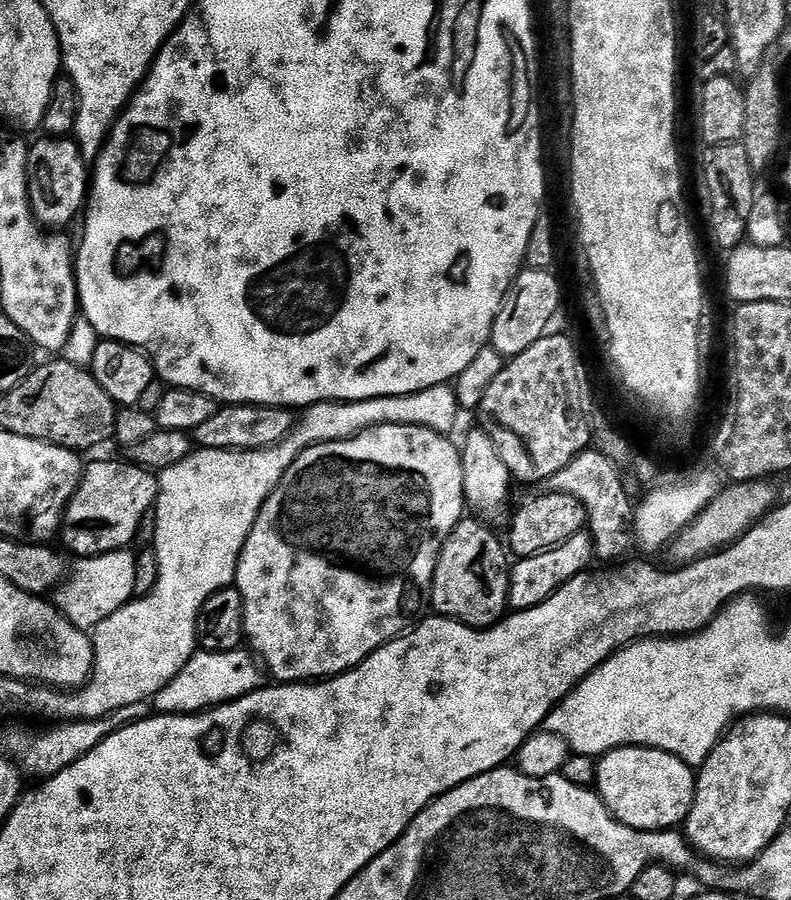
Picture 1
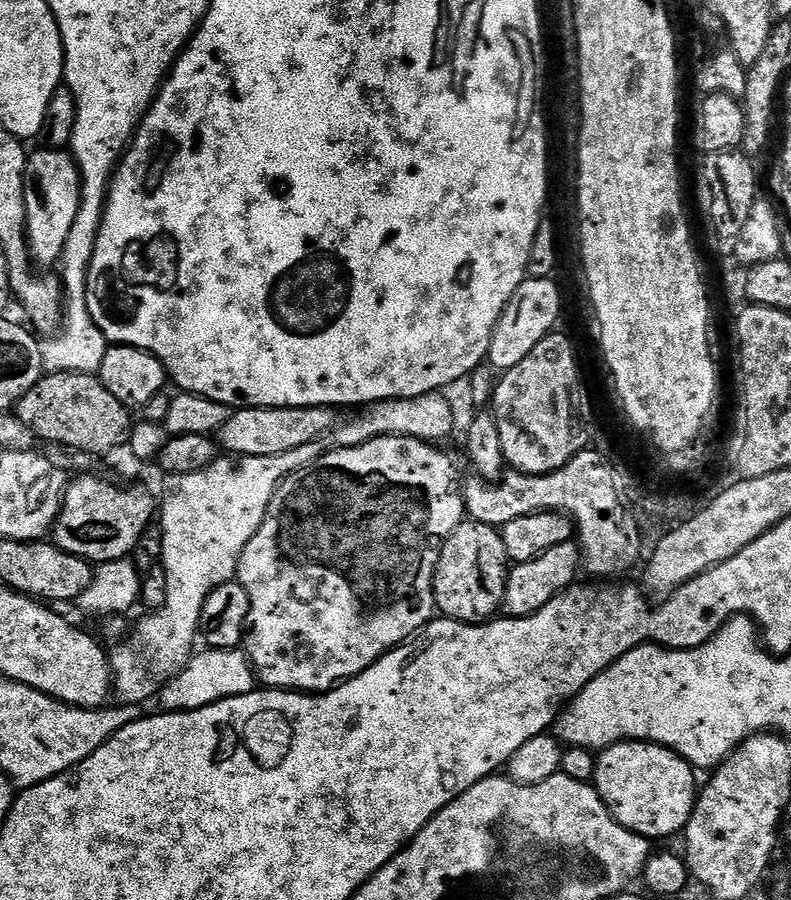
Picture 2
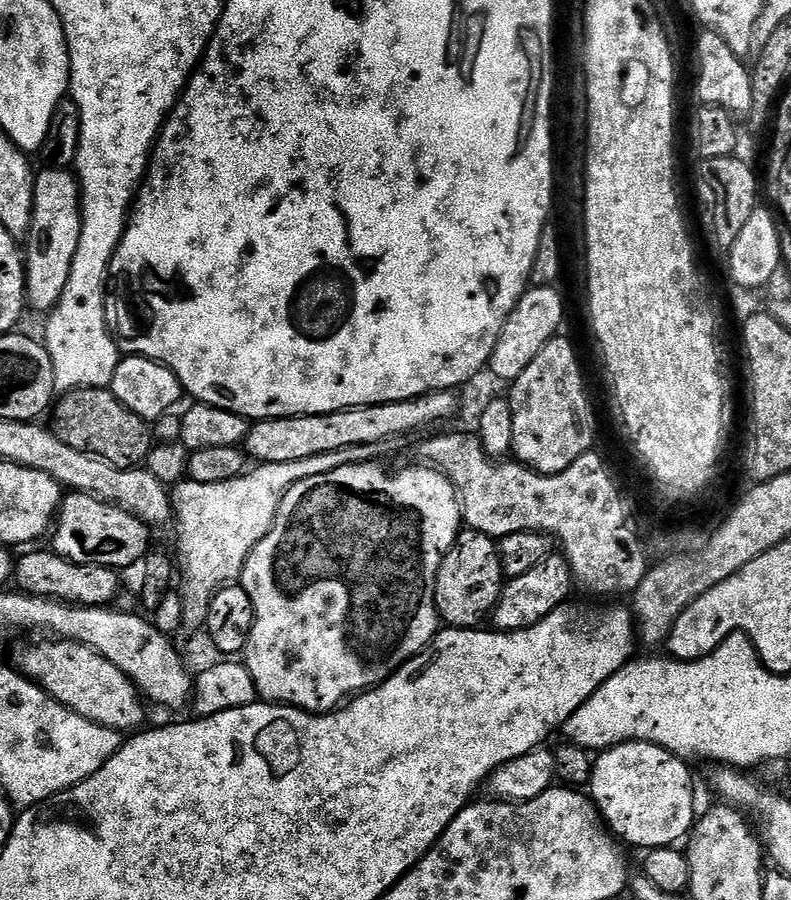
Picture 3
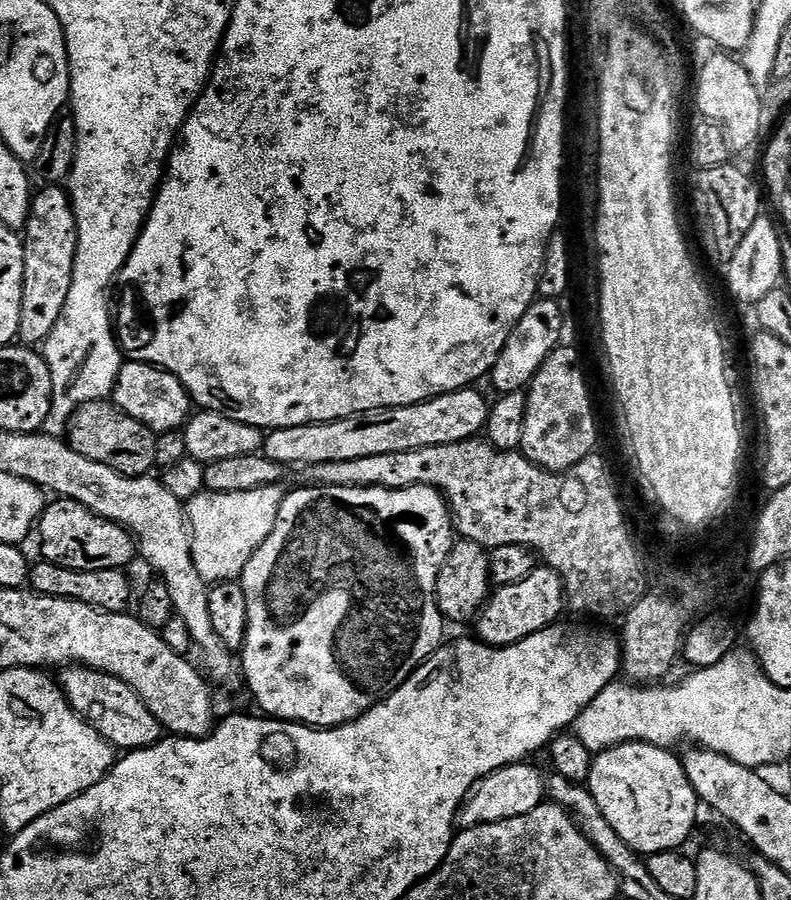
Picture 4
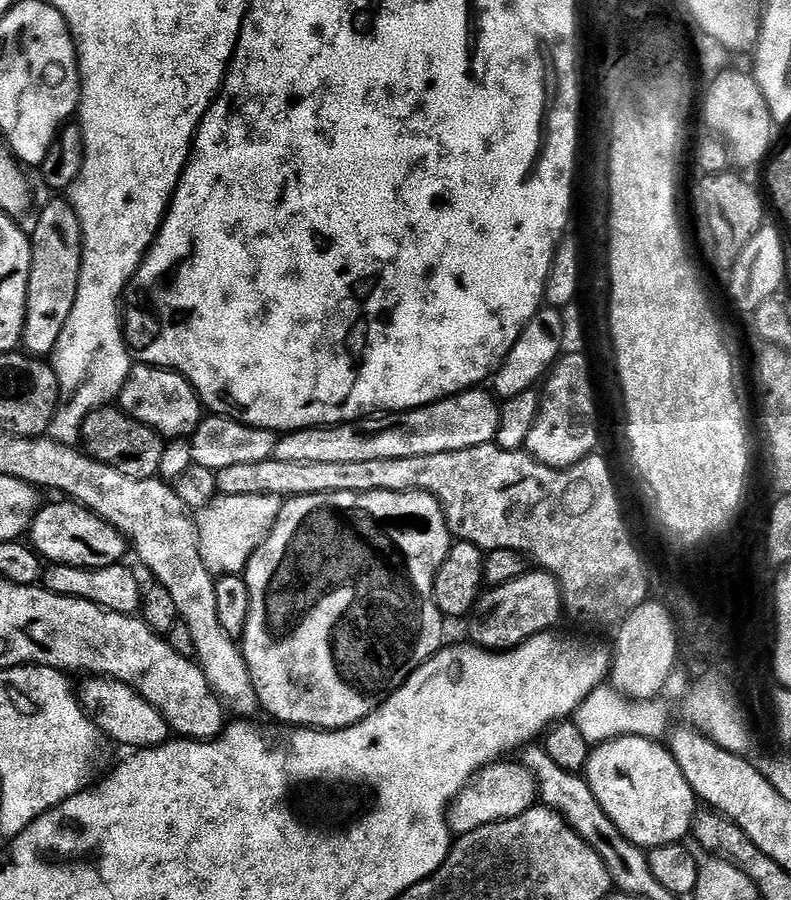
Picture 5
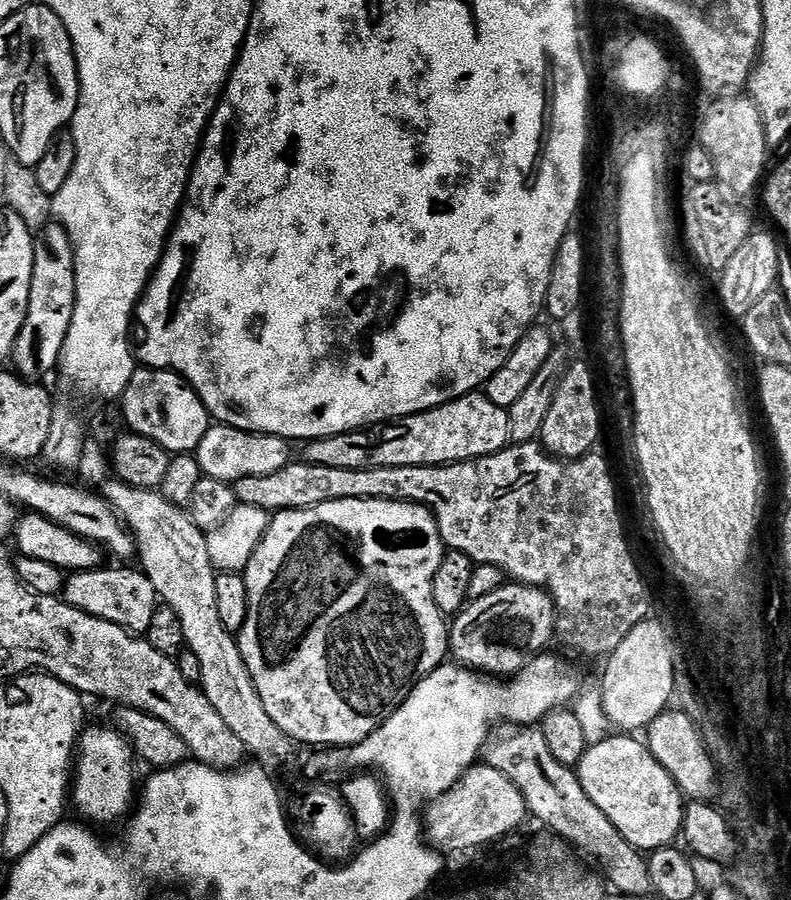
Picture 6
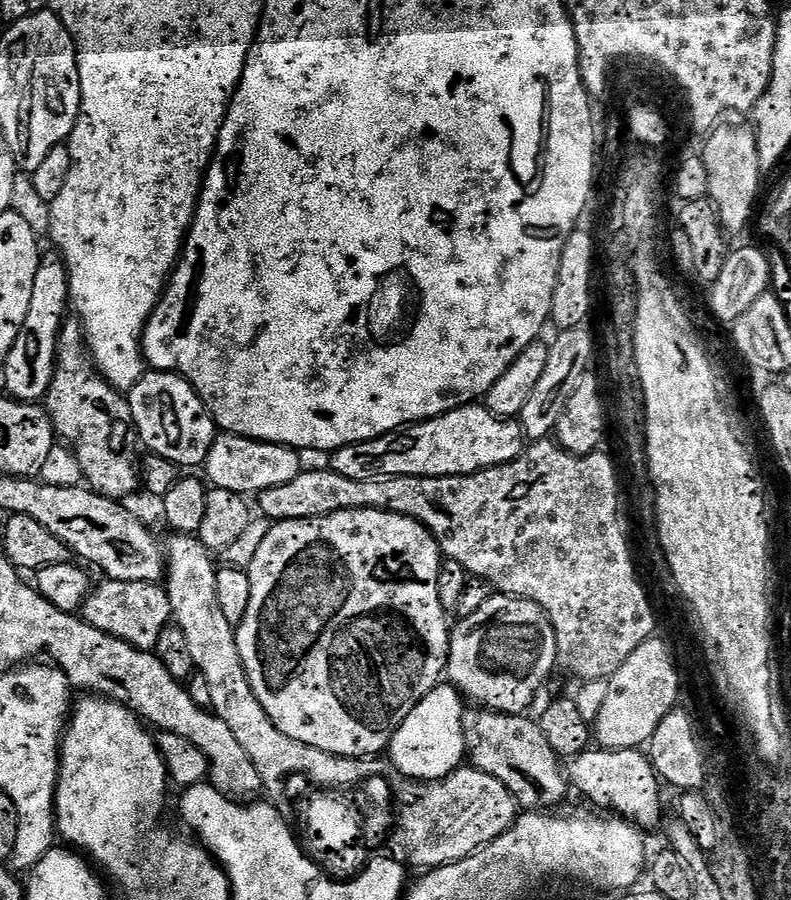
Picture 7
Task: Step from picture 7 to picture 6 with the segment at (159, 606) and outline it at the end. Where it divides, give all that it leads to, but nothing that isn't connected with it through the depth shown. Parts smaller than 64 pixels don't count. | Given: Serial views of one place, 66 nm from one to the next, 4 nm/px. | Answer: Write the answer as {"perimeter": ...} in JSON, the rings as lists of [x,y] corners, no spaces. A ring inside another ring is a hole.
{"perimeter":[[[101,566],[88,572],[71,573],[64,581],[62,598],[70,606],[90,614],[94,618],[102,618],[106,622],[114,622],[128,632],[147,633],[158,607],[158,597],[154,590],[154,582],[150,582],[148,573],[139,567]]]}

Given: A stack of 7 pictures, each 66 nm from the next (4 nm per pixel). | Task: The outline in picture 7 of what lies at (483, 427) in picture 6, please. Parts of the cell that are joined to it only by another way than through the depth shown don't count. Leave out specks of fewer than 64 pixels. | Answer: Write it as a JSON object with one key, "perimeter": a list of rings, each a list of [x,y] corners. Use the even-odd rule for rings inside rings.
{"perimeter":[[[477,402],[373,440],[335,449],[330,456],[330,468],[342,474],[342,478],[359,480],[375,476],[465,476],[510,462],[525,448],[526,439],[519,419],[497,416]]]}

